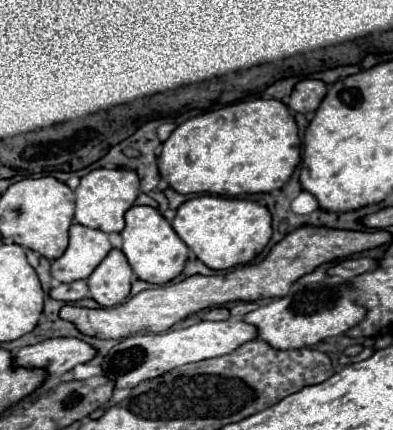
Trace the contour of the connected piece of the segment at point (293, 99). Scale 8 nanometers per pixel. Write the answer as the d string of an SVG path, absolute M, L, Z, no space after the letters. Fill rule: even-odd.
M300 80L288 98L288 106L296 112L308 114L320 106L324 94L326 94L326 84L322 80Z

